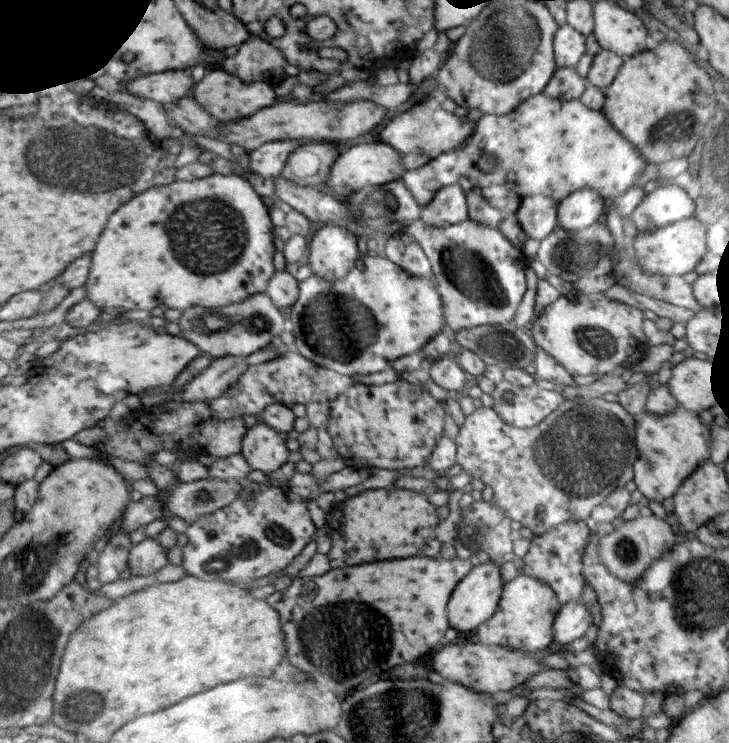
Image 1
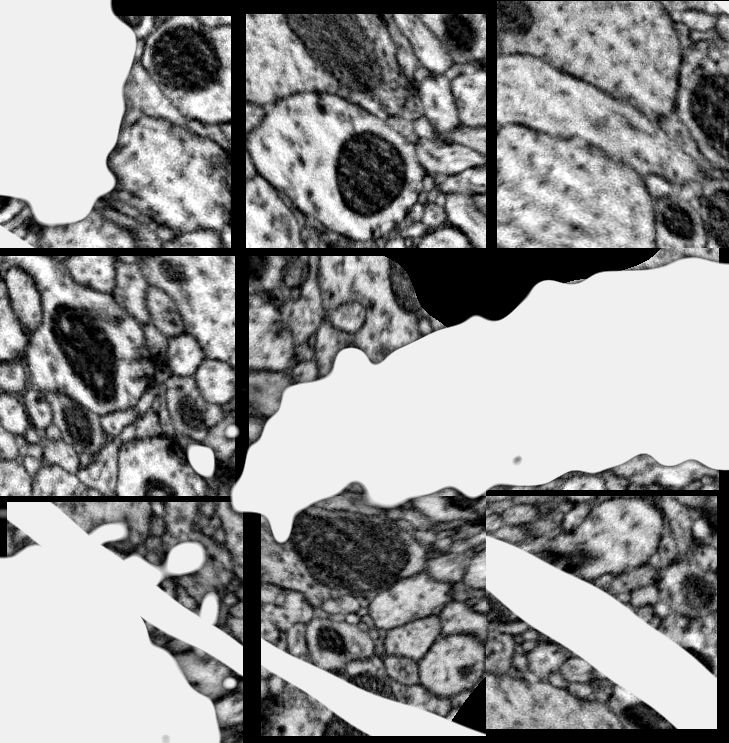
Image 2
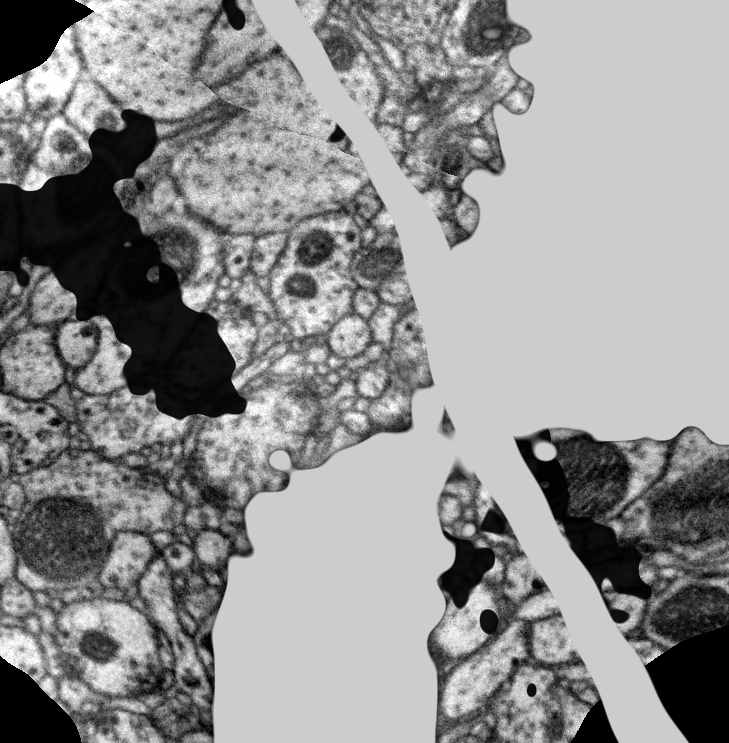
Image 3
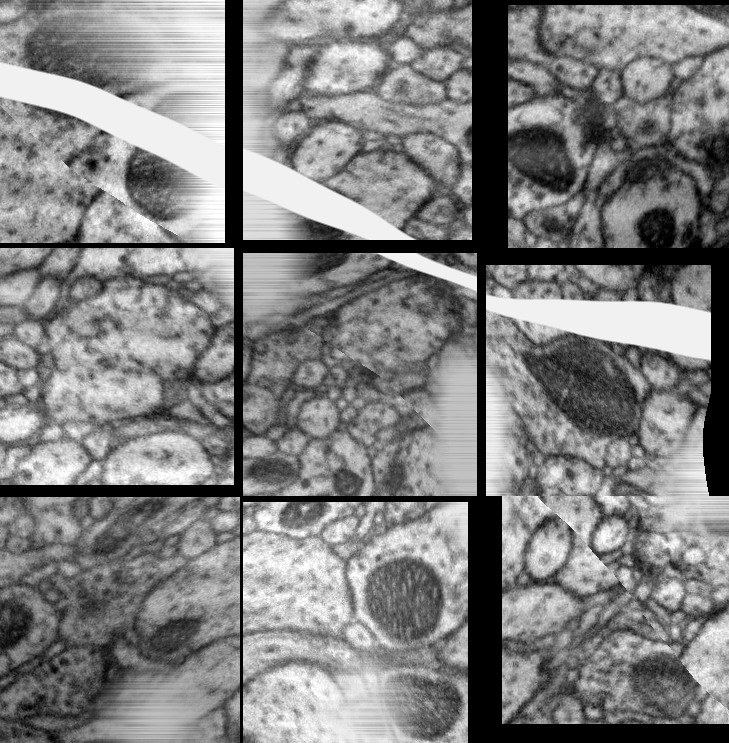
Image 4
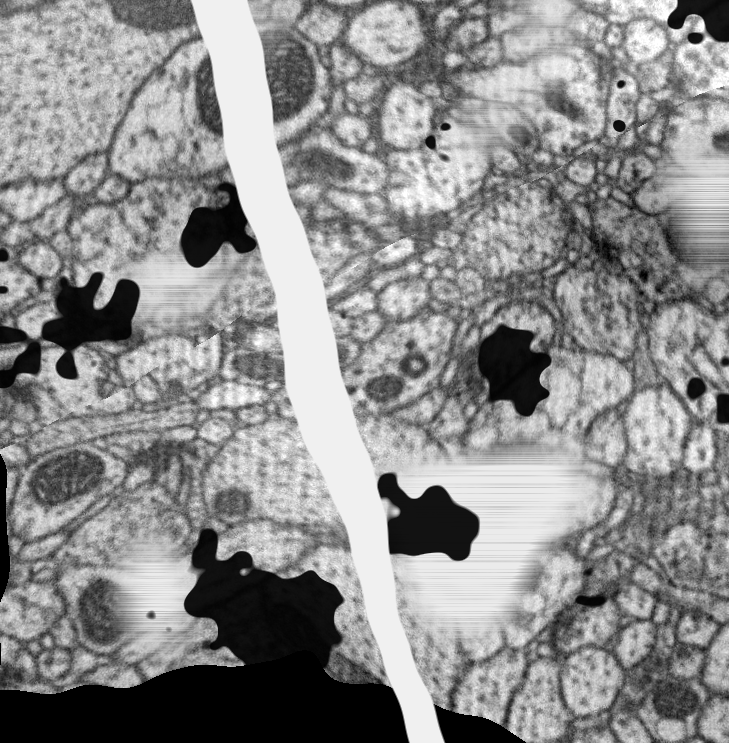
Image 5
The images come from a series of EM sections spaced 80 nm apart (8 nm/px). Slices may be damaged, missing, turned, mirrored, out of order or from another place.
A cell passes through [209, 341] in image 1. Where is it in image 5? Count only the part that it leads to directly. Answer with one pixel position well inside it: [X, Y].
[356, 171]

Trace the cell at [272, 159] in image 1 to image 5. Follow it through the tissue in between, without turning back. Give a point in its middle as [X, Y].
[323, 25]

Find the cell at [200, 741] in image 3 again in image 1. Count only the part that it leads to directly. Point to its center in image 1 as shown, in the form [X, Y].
[580, 210]

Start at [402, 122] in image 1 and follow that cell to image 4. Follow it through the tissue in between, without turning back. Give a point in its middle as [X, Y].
[516, 32]

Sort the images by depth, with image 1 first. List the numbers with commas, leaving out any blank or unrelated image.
1, 2, 4, 3, 5

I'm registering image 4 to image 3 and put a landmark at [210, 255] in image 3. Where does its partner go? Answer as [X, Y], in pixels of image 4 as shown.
[375, 561]

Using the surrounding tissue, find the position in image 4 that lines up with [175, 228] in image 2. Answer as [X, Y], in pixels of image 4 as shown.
[432, 351]

